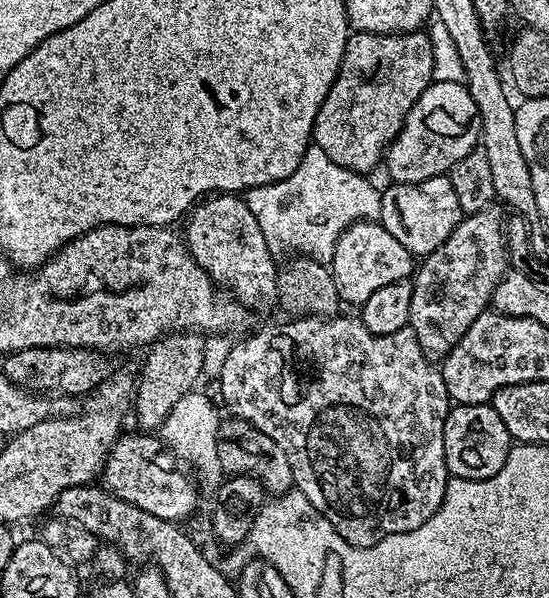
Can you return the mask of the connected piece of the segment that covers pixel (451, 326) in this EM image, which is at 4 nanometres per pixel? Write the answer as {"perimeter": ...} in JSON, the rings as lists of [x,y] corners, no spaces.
{"perimeter":[[[497,204],[484,207],[484,211],[465,214],[456,231],[452,231],[436,251],[421,258],[412,277],[412,311],[408,327],[413,330],[418,346],[427,357],[441,359],[456,347],[456,343],[460,343],[464,331],[468,331],[468,327],[472,327],[472,323],[476,323],[478,316],[491,304],[493,293],[507,272],[506,226],[503,210]]]}

